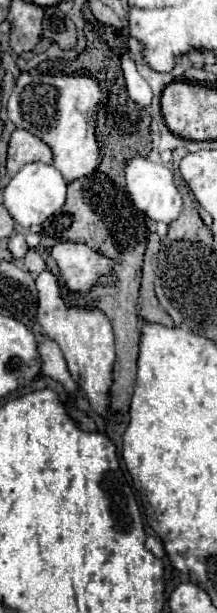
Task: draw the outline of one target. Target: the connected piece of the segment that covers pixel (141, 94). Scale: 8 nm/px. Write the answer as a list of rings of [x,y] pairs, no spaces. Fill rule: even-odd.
[[[123,52],[123,54],[119,56],[119,60],[121,60],[121,68],[123,68],[123,76],[125,76],[125,84],[127,84],[129,96],[131,96],[137,104],[149,106],[153,94],[151,94],[149,84],[147,84],[147,82],[141,78],[141,74],[137,72],[137,66],[135,66],[133,58],[131,58],[127,52]]]

